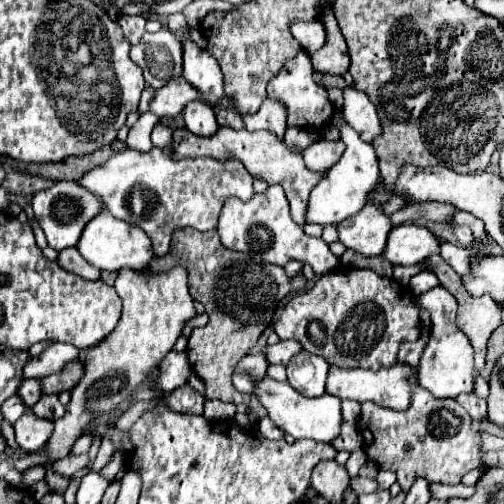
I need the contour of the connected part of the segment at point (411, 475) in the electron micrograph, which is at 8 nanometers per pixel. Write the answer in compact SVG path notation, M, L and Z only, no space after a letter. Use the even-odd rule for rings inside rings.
M416 387L408 411L394 411L364 401L358 427L368 459L376 461L380 469L394 471L404 491L408 491L418 477L458 485L468 471L482 467L482 439L470 415L456 399L436 399L428 395L424 387ZM366 435L370 435L370 445L366 443Z

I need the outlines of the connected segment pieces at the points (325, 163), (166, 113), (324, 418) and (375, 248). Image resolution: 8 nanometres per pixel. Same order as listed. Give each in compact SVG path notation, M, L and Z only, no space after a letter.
M318 141L314 145L310 145L302 155L304 155L304 163L310 171L320 171L324 173L326 169L330 169L342 155L344 151L344 143L330 143L330 141Z
M178 77L156 91L156 95L150 99L150 113L154 113L156 117L176 117L186 107L186 103L198 97L200 95L196 93L196 89L188 87L188 83Z
M268 377L258 381L256 391L260 403L266 407L270 419L288 435L292 435L296 441L300 439L314 439L322 443L332 443L336 435L340 435L340 425L344 423L342 419L342 407L340 399L324 393L322 397L304 397L296 389L292 389L288 383L276 383Z
M372 201L366 203L356 215L338 223L340 241L346 249L362 255L382 255L390 231L390 219Z

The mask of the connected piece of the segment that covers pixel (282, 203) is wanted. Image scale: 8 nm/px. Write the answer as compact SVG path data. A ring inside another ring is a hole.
M270 185L264 193L256 193L248 201L242 201L236 197L226 199L222 213L220 213L220 221L218 221L218 235L224 243L224 247L228 247L232 251L248 253L248 233L252 227L266 227L270 231L270 249L264 253L266 263L284 267L290 261L300 261L302 265L310 265L314 269L314 273L318 273L318 275L330 273L338 263L338 257L332 255L332 251L328 249L328 245L322 239L308 237L304 233L304 229L292 221L290 211L288 211L288 201L286 201L286 195L280 185Z

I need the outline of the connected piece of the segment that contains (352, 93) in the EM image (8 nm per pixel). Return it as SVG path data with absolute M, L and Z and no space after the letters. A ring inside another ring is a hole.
M346 87L342 113L344 113L344 119L348 121L348 125L366 143L372 143L376 139L376 135L380 135L382 129L380 129L380 119L378 119L376 107L370 103L370 99L364 93Z

